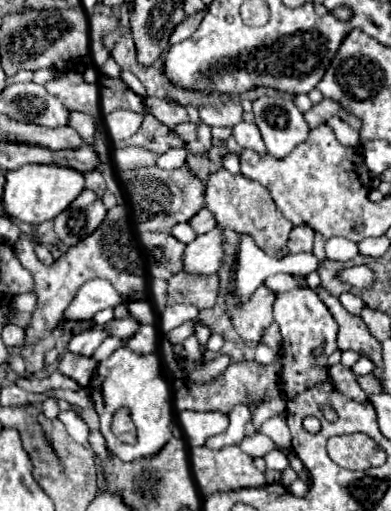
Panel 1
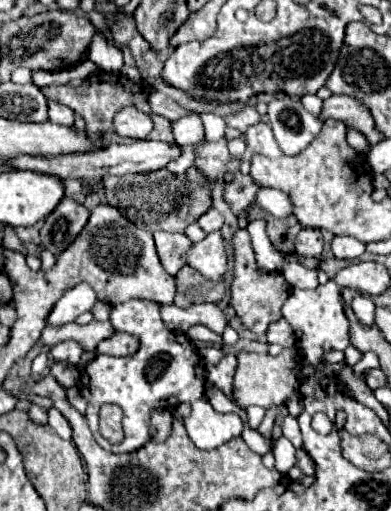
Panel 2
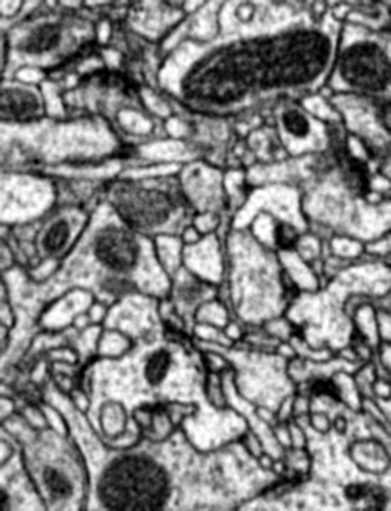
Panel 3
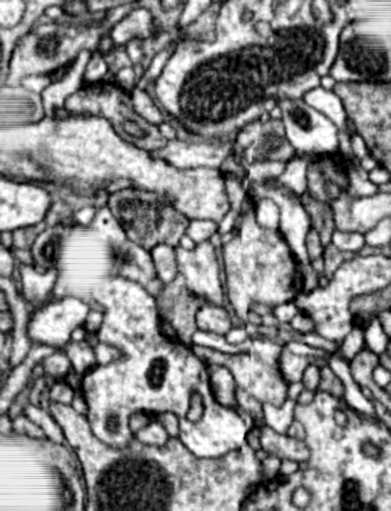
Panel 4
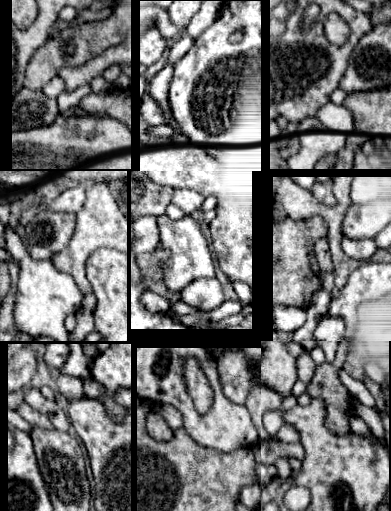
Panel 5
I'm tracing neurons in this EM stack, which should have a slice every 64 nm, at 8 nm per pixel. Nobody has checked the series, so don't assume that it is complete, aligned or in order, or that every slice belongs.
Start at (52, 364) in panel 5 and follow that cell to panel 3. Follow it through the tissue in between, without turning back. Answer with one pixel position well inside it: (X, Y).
(66, 355)

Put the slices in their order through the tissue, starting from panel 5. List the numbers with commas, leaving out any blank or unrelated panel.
5, 4, 3, 2, 1

